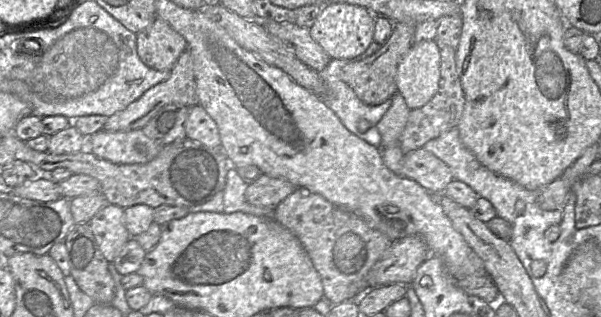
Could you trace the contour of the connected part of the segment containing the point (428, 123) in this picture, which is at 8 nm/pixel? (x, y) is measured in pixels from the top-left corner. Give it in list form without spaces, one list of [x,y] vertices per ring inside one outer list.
[[[438,38],[435,41],[440,50],[439,87],[428,103],[420,108],[410,110],[407,124],[400,137],[400,147],[403,154],[422,148],[428,141],[457,127],[464,110],[465,96],[457,73],[456,48],[446,45]]]

